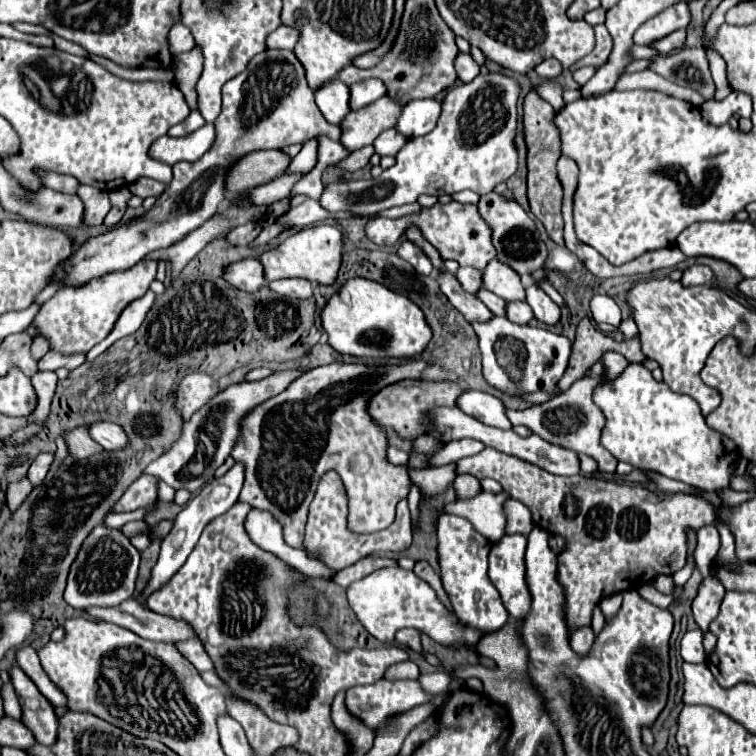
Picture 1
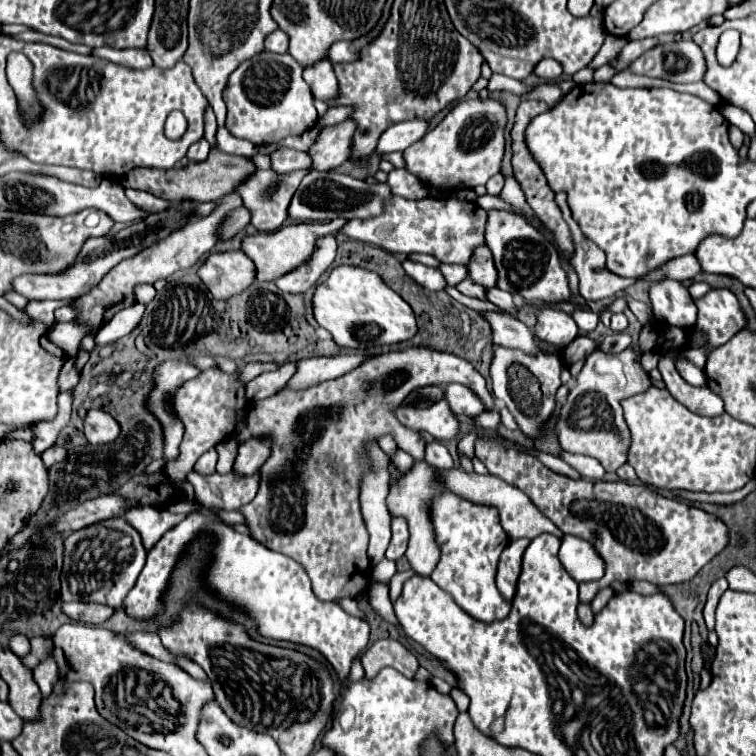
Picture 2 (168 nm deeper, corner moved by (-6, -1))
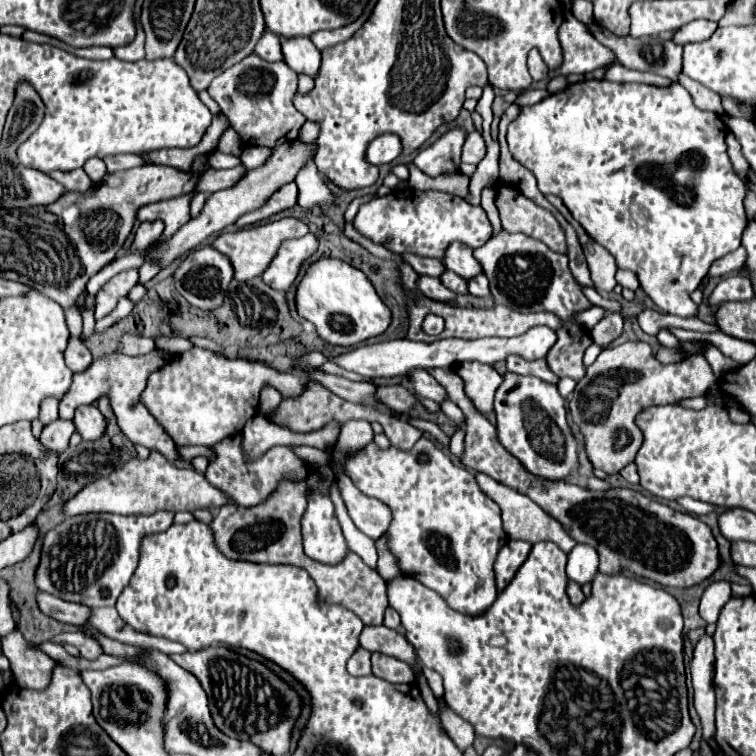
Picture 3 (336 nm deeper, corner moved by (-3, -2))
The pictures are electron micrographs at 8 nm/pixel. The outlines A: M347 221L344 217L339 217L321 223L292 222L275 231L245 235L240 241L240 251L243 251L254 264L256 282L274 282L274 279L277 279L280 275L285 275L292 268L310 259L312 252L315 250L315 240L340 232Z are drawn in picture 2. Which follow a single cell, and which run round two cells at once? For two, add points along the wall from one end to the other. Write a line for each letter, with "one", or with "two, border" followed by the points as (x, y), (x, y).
A: one

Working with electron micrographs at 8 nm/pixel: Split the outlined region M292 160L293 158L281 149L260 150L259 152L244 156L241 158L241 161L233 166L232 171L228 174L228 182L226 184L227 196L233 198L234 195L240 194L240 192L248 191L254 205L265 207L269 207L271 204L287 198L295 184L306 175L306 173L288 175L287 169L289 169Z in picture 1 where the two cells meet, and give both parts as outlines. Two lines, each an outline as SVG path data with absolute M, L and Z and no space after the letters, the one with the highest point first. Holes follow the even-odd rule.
M281 149L260 150L241 158L228 174L227 196L258 188L287 173L293 158Z
M286 173L276 180L272 180L272 182L261 184L258 188L252 188L248 193L254 205L269 207L271 204L287 198L295 184L305 175L306 173L294 173L292 176L289 176Z

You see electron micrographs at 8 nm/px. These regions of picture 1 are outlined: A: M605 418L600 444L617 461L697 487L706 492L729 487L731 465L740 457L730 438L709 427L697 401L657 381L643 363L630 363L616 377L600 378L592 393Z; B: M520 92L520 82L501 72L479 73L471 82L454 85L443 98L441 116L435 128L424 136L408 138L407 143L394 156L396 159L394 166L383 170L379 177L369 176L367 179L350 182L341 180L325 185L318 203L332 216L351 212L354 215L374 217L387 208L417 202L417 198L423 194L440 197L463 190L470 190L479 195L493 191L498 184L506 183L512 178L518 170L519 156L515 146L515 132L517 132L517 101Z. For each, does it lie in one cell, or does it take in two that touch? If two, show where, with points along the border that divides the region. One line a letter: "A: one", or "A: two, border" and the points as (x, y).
A: one
B: one

